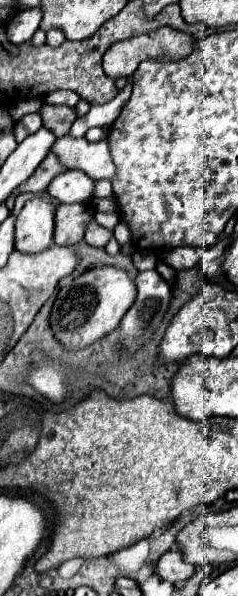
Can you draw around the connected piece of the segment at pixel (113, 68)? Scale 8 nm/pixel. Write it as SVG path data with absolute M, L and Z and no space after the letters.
M162 26L160 30L154 30L150 34L134 36L130 40L122 40L122 42L116 42L114 46L110 46L110 50L104 54L102 66L104 66L104 72L108 78L118 80L118 78L132 76L134 70L138 68L138 64L144 60L180 60L180 58L186 58L192 50L194 50L192 34L184 34L170 26Z

